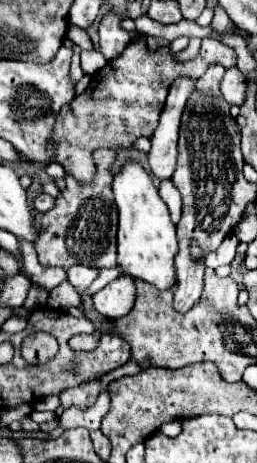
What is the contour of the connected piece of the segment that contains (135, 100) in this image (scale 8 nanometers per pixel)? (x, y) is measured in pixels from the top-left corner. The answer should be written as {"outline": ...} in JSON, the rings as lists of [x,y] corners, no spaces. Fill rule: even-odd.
{"outline":[[[140,36],[138,42],[130,42],[120,58],[110,60],[100,72],[92,76],[92,82],[84,94],[76,96],[70,106],[62,106],[50,136],[50,142],[54,144],[52,160],[60,162],[76,180],[90,182],[94,174],[92,150],[100,146],[130,148],[140,136],[152,136],[174,78],[192,76],[198,80],[212,62],[232,68],[236,66],[236,52],[205,37],[194,60],[178,62],[170,52],[170,42],[164,38]]]}

